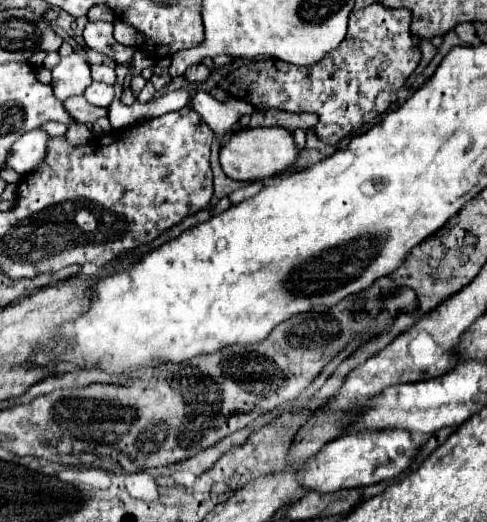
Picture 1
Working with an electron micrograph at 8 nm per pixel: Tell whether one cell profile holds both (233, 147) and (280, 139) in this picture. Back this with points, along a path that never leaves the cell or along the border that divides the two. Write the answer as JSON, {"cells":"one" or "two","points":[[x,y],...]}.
{"cells":"one","points":[[256,144]]}

